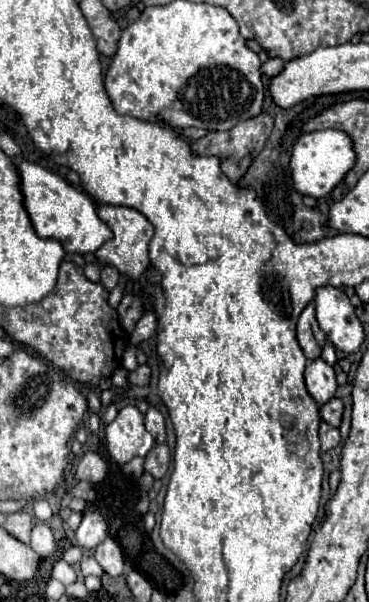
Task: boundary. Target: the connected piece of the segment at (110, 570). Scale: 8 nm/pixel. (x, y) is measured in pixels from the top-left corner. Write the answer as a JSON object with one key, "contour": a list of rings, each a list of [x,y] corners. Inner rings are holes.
{"contour":[[[108,535],[96,549],[94,549],[94,559],[102,565],[102,569],[110,577],[118,577],[124,571],[124,555],[118,543]]]}

